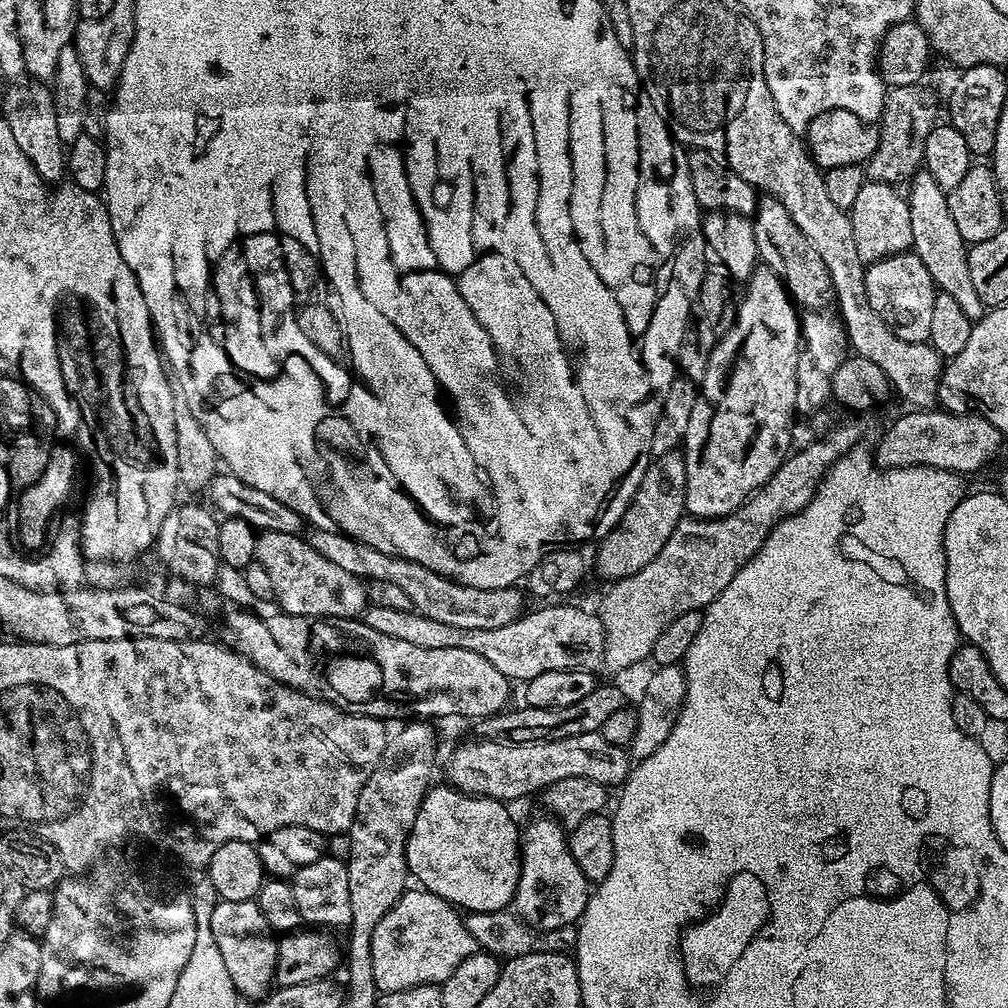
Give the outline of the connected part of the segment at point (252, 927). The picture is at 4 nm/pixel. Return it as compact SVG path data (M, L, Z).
M217 899L214 906L214 914L210 914L210 927L214 930L214 942L218 942L218 950L222 953L222 959L226 962L226 970L234 982L237 993L253 1002L259 1002L273 991L276 979L276 946L277 937L269 928L266 918L262 918L262 910L255 900L246 902L226 902Z

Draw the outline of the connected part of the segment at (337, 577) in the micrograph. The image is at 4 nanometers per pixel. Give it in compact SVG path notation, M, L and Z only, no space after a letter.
M278 530L260 532L256 538L255 563L266 566L274 581L275 603L289 616L323 616L333 620L351 620L369 607L368 589L361 577L341 570L322 558L303 535L278 534Z

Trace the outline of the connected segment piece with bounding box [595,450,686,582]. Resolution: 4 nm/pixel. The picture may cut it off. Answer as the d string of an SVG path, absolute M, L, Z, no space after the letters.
M675 450L655 457L646 474L642 474L642 482L638 482L638 490L634 490L620 521L595 545L597 574L607 582L615 582L630 574L638 574L646 562L654 562L658 550L662 550L670 534L674 534L674 526L685 519L685 502L686 462L683 455Z

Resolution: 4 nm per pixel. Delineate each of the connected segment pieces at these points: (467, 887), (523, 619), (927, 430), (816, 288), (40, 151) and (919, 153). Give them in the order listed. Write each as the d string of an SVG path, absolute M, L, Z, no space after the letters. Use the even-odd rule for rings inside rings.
M429 787L408 835L406 862L411 879L425 892L433 892L446 903L470 912L502 912L515 901L520 877L522 832L508 813L509 805L489 796L470 796L458 788Z
M548 602L545 608L536 608L525 611L514 622L506 626L498 626L494 630L462 630L458 626L446 626L446 622L434 622L434 618L424 616L415 610L390 610L387 606L372 604L363 613L365 624L374 630L387 634L389 638L398 638L401 642L414 642L414 646L426 646L426 650L446 650L447 648L461 648L462 650L474 650L474 654L482 654L490 666L502 670L509 681L527 682L530 678L538 678L538 674L546 674L546 670L582 670L595 673L596 667L592 662L598 662L598 648L604 648L604 627L599 615L595 611L587 612L576 604L564 604L568 602Z
M908 410L884 432L876 444L874 459L882 468L913 468L916 464L945 468L951 472L976 472L996 456L1002 433L986 418L975 414L953 414L943 410Z
M761 195L751 221L754 242L758 246L759 263L774 270L774 274L778 274L788 295L801 309L827 309L828 300L830 304L833 295L826 262L822 262L818 250L814 250L810 238L806 238L806 234L802 234L802 230L798 230L798 226L794 226L794 218L790 218L786 206L782 206L782 202L778 202L773 196Z
M16 82L4 96L2 118L10 122L10 130L22 149L30 158L30 166L38 170L41 180L49 186L56 186L66 176L66 146L58 138L58 122L51 91L40 82ZM61 179L61 180L60 180Z
M911 84L897 88L889 87L884 98L884 109L878 121L878 146L872 157L866 161L867 179L893 186L907 185L912 177L921 171L926 138L937 123L936 104L924 86Z

